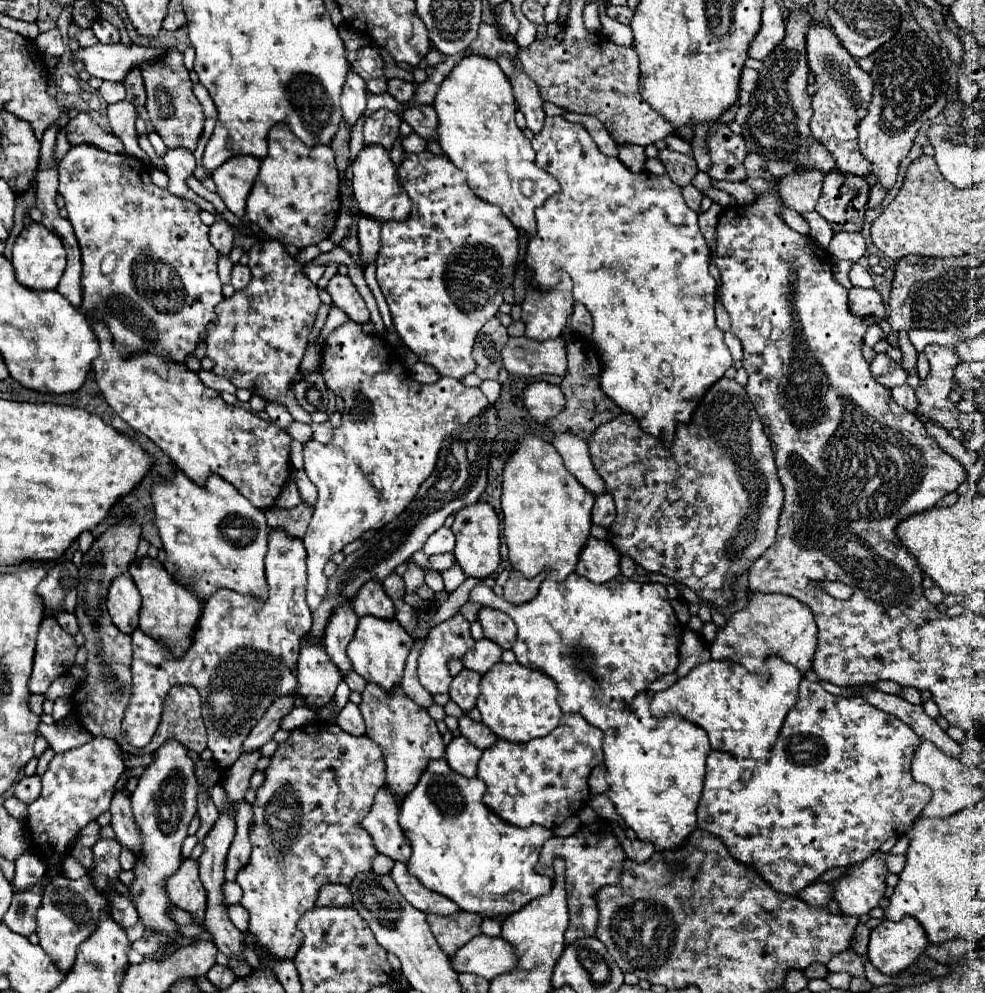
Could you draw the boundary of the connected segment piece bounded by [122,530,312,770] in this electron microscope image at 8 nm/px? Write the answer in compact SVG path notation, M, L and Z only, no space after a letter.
M270 530L268 534L268 554L266 554L266 580L268 580L268 598L260 600L248 594L238 594L234 590L216 590L206 602L204 610L198 618L198 626L192 634L190 648L184 656L174 658L172 650L150 634L144 634L142 628L134 630L132 646L132 696L130 706L126 706L126 714L122 720L122 734L128 744L142 748L150 742L160 722L160 702L168 694L174 684L190 684L200 692L202 698L202 716L208 728L208 748L214 752L214 760L222 770L232 766L236 758L242 754L242 742L248 732L254 728L258 718L266 714L266 710L274 704L274 700L282 698L282 694L298 692L298 652L300 638L310 630L312 612L306 604L306 548L300 538L286 538L282 530Z

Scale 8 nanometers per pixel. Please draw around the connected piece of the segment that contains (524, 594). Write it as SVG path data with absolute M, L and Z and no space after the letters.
M510 568L510 578L504 586L504 598L512 604L522 604L522 602L532 600L538 592L540 582L546 578L546 574L548 574L548 570L542 570L542 574L538 574L534 578L522 578L518 574L518 570Z

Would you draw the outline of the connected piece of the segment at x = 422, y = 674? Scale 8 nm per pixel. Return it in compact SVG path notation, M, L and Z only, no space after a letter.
M456 614L452 618L448 618L446 622L434 626L428 632L428 640L424 644L424 650L418 658L418 680L420 684L430 692L430 694L444 694L450 688L450 672L448 672L448 660L452 656L462 658L466 654L466 650L470 650L474 646L474 638L470 634L470 622L462 616Z

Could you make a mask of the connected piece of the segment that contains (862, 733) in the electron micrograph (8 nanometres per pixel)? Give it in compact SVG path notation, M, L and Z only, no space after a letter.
M802 680L800 682L800 696L796 706L788 712L784 726L778 734L776 744L770 748L768 758L762 766L756 766L752 770L742 770L742 758L736 758L732 754L720 752L720 750L712 750L708 754L708 766L706 766L706 782L704 782L704 792L698 804L698 828L708 830L712 834L716 834L726 848L730 850L730 854L744 862L744 864L752 864L760 876L778 892L782 894L796 894L802 888L806 888L810 882L814 882L822 872L830 870L830 868L838 868L838 866L850 866L854 862L862 862L866 856L870 856L872 850L878 850L882 842L886 842L892 836L902 836L902 832L908 830L908 826L914 822L916 816L920 816L922 808L928 804L930 800L930 788L922 786L920 782L916 784L910 772L910 762L912 756L916 752L916 748L920 746L920 738L914 734L914 730L910 730L900 718L894 718L874 706L870 706L864 698L860 696L852 696L852 698L844 698L844 696L834 696L830 692L826 692L818 682L810 682L810 680Z

